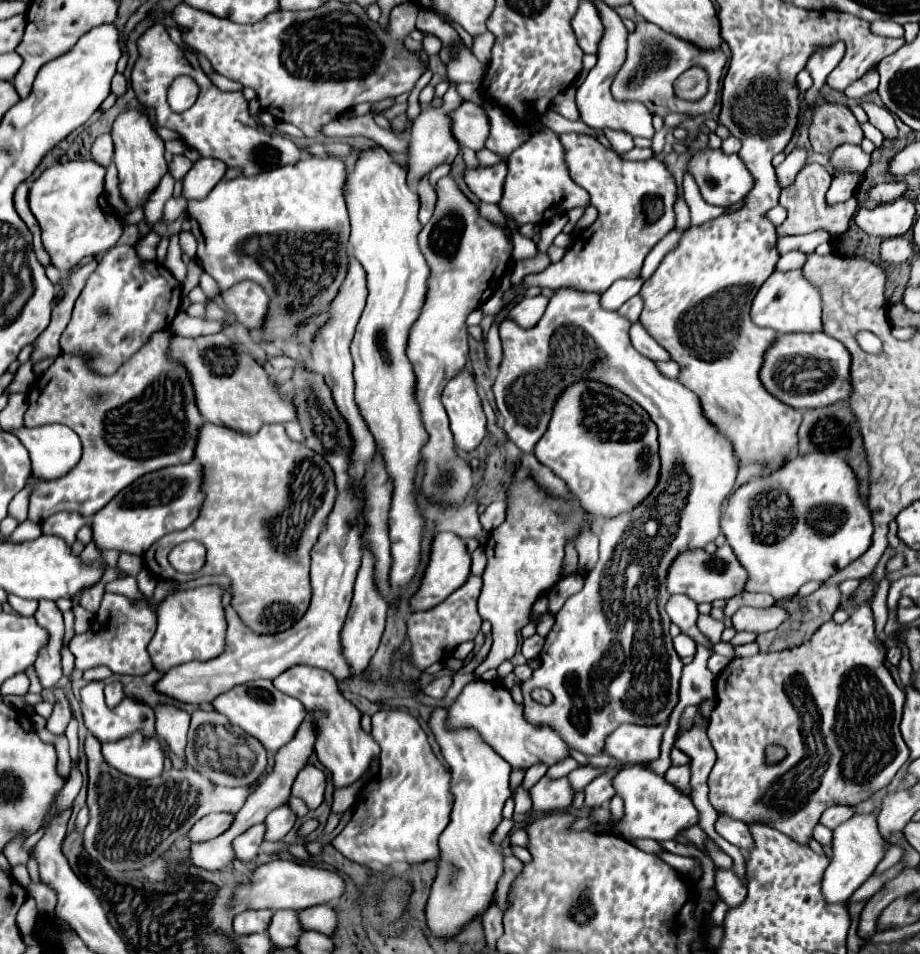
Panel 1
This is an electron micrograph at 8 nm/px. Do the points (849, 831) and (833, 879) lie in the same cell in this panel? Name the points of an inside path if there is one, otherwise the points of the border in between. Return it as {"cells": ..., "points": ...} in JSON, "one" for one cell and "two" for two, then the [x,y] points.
{"cells":"one","points":[[845,855]]}

